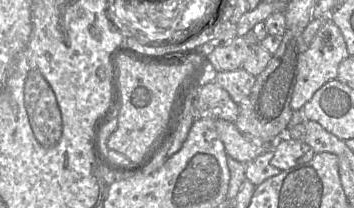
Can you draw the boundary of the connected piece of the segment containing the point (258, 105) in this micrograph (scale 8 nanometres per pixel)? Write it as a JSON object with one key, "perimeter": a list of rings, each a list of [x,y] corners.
{"perimeter":[[[287,28],[279,48],[272,55],[266,68],[256,76],[256,82],[249,95],[240,103],[235,125],[247,137],[265,143],[275,143],[279,138],[285,136],[293,116],[291,99],[302,55],[309,46],[304,41],[302,32],[303,30],[288,30]]]}

